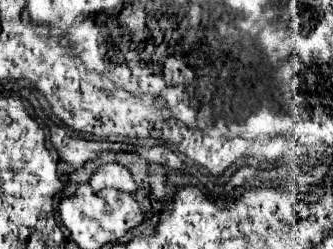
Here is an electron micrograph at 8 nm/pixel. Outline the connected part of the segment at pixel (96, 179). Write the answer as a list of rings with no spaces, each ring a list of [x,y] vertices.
[[[105,164],[105,166],[101,166],[91,176],[91,182],[89,184],[91,184],[93,192],[99,192],[103,188],[115,188],[115,190],[133,194],[135,188],[137,188],[135,182],[133,182],[131,172],[125,166],[121,166],[121,164]]]

